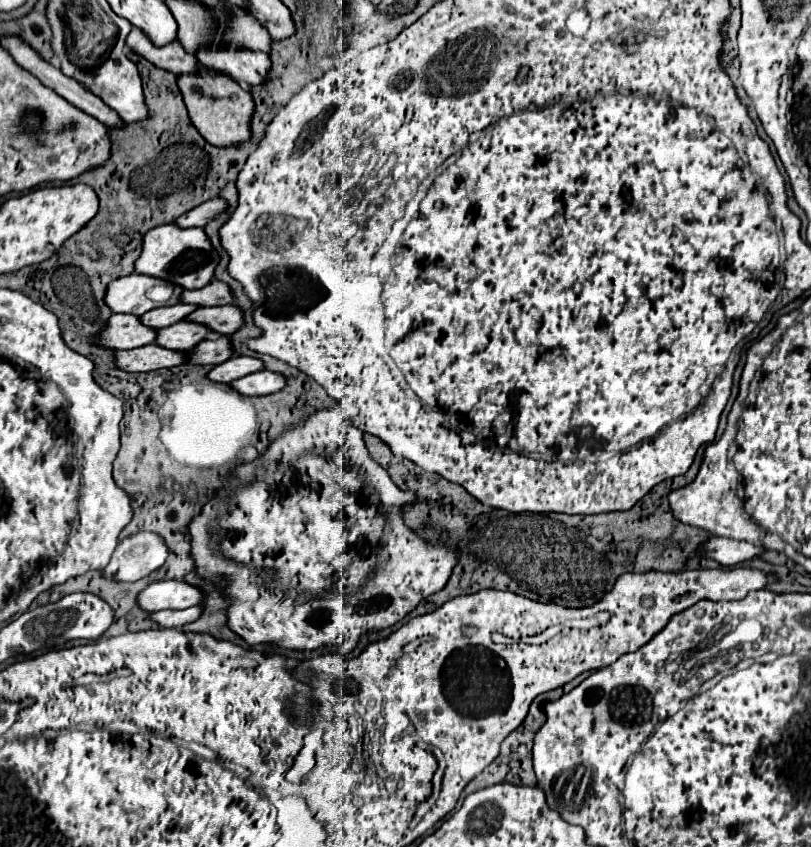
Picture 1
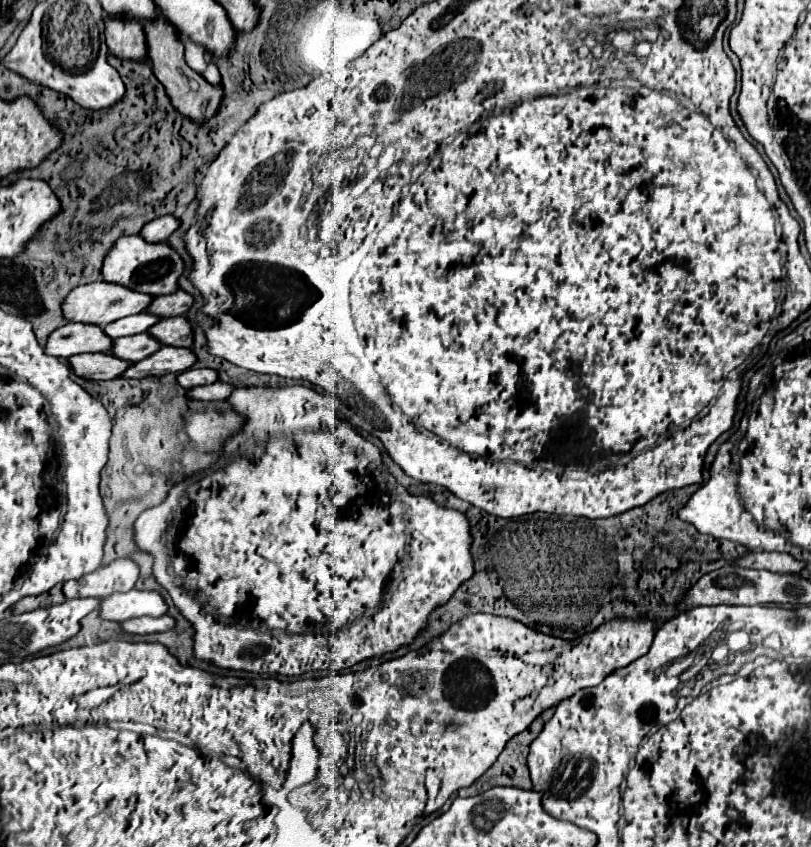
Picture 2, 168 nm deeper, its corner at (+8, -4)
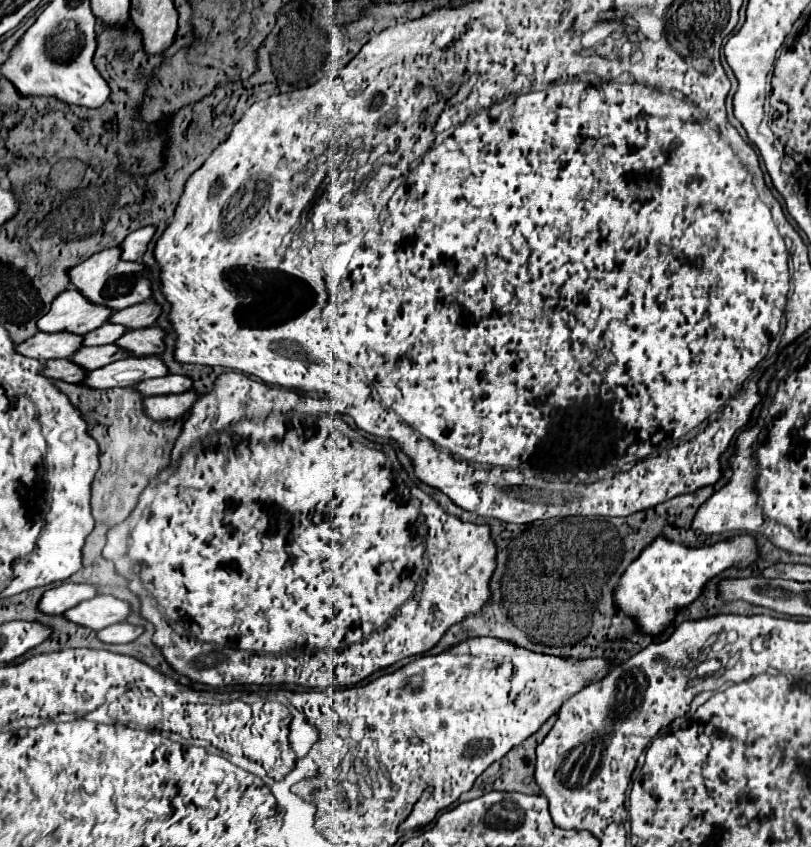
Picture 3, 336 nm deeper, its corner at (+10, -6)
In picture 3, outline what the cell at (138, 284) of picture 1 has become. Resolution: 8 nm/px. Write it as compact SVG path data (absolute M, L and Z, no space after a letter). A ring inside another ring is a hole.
M68 288L54 298L50 312L36 322L36 328L40 332L70 332L84 336L108 322L110 316L110 308L96 306L76 288Z

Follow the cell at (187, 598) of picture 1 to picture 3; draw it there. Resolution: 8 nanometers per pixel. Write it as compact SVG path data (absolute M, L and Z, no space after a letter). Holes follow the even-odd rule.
M94 596L90 600L80 602L78 606L66 610L64 618L98 632L110 624L126 620L128 614L130 614L130 608L126 602L122 602L114 596Z

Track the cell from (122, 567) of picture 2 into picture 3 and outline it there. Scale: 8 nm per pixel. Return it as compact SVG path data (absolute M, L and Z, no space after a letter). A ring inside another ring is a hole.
M66 582L46 590L38 602L38 610L44 614L64 614L68 608L76 606L78 602L94 596L96 596L96 586Z

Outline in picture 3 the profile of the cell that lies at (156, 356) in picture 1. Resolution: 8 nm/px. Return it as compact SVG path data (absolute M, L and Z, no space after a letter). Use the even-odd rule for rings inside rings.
M50 360L50 362L44 362L44 366L46 370L42 370L42 374L46 374L46 378L52 378L52 380L80 384L86 376L84 368L74 366L74 362L68 362L68 360Z

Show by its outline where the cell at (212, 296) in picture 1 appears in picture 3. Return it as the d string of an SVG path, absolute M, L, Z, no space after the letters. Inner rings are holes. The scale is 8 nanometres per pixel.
M142 302L136 306L130 306L126 310L118 310L110 316L112 324L122 324L128 330L138 330L138 328L148 328L156 322L160 316L160 306L154 302Z

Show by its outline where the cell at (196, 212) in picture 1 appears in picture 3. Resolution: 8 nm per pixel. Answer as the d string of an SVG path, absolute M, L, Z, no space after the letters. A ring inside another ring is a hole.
M146 226L146 228L140 228L132 234L128 234L124 238L124 242L120 244L120 258L128 260L128 262L138 262L142 258L142 254L146 252L146 246L150 242L150 238L154 236L154 226Z

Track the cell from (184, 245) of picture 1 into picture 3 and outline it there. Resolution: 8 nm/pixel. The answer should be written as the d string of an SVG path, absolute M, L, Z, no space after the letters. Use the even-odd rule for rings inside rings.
M108 248L102 250L94 256L90 256L88 260L84 260L82 264L74 266L70 270L70 282L94 304L122 310L134 304L140 304L144 300L150 298L152 288L150 288L150 276L148 270L142 266L142 262L124 262L120 260L120 248Z

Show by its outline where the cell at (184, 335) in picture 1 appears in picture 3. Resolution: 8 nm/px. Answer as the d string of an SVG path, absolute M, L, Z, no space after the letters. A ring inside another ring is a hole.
M106 344L106 346L90 346L90 348L82 346L72 354L70 360L86 370L96 370L100 366L106 366L122 358L128 358L124 350L120 350L116 344Z

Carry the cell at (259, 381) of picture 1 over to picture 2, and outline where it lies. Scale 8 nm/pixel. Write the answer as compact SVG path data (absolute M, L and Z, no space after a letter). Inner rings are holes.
M218 380L214 384L198 386L198 388L188 390L188 396L190 398L196 398L196 400L226 400L234 390L236 390L236 386Z

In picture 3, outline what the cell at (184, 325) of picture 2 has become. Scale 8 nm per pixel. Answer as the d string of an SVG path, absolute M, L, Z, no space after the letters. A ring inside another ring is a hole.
M150 326L150 328L140 328L140 330L128 330L116 346L122 346L126 354L142 358L142 356L156 356L164 350L164 330Z

